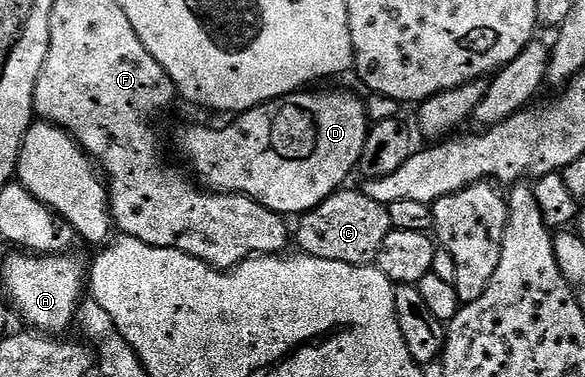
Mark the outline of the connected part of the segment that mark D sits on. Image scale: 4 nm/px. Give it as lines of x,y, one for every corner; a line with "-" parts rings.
299,92
296,94
285,94
282,98
273,98
271,102
266,102
263,106
257,106
246,111
245,114
237,115
227,126
222,126
219,130
213,130
210,126
190,126
182,134
182,154
186,157
188,165
194,169
193,177
205,189
223,194
243,194
249,198
255,198
264,208
283,216
301,216
308,213
312,208
316,208
328,196
332,196
336,191
343,189
347,185
346,177
350,173
358,170
360,152
364,152
364,140
366,133
370,131
372,125
366,117
366,103
354,94
306,94
310,92

